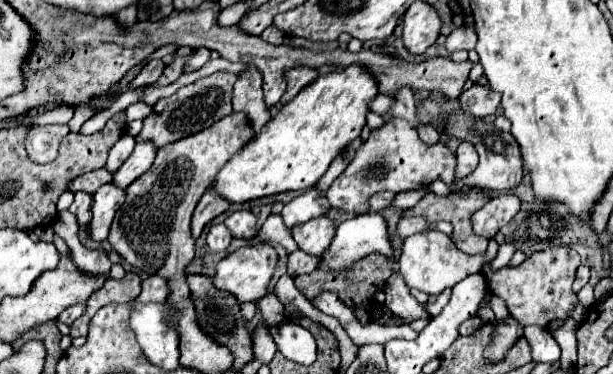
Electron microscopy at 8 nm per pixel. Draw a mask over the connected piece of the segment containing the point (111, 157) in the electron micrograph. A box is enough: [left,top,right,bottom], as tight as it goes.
[106,134,134,172]

